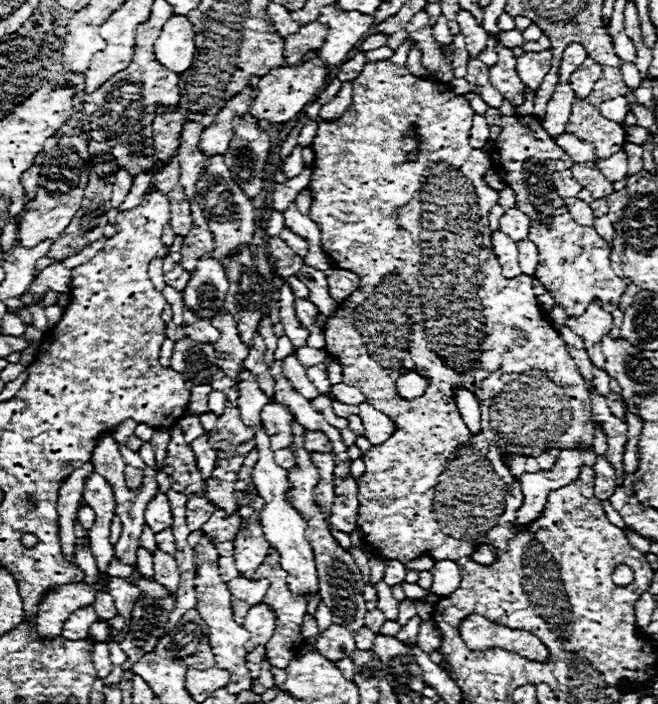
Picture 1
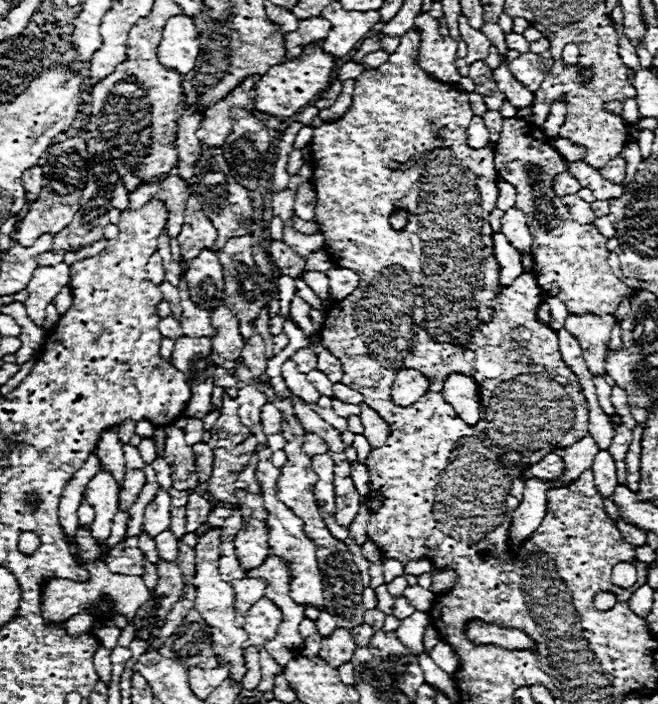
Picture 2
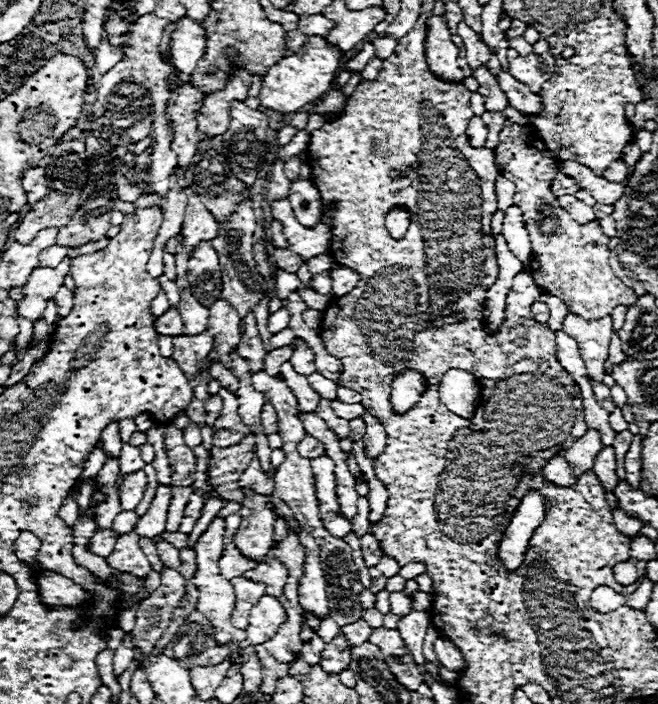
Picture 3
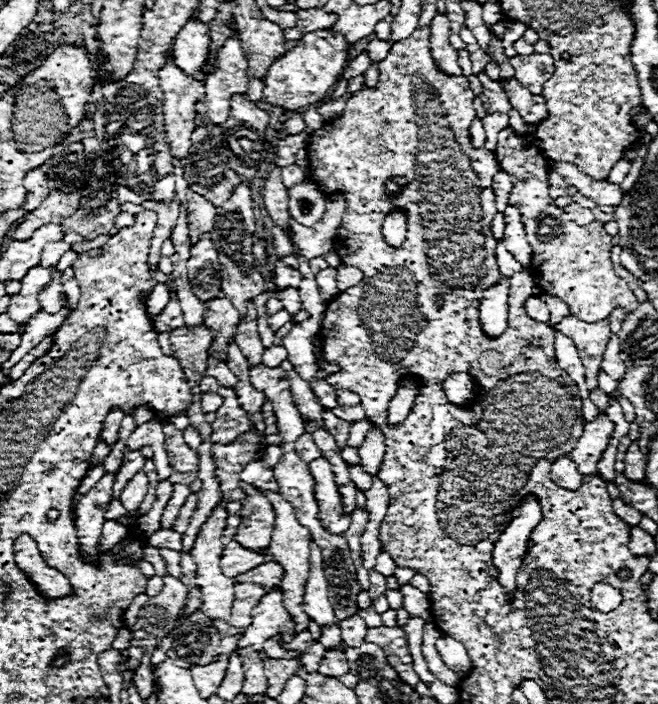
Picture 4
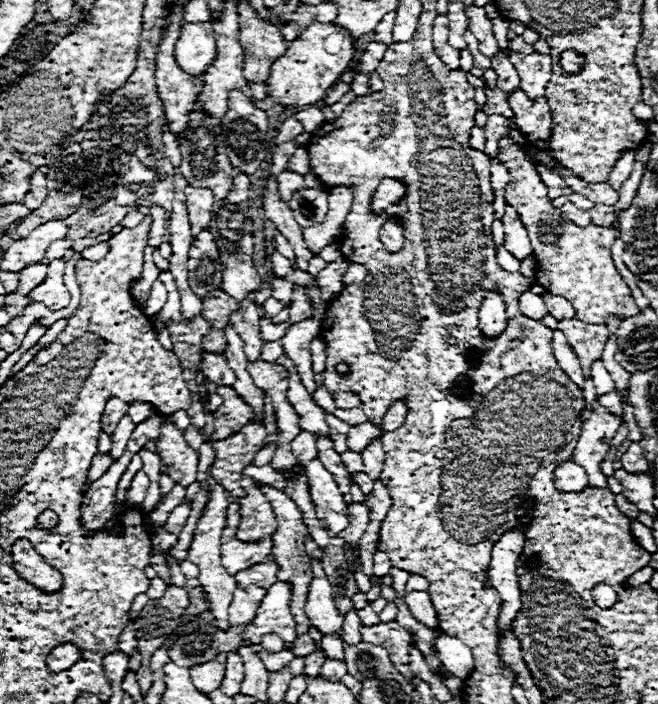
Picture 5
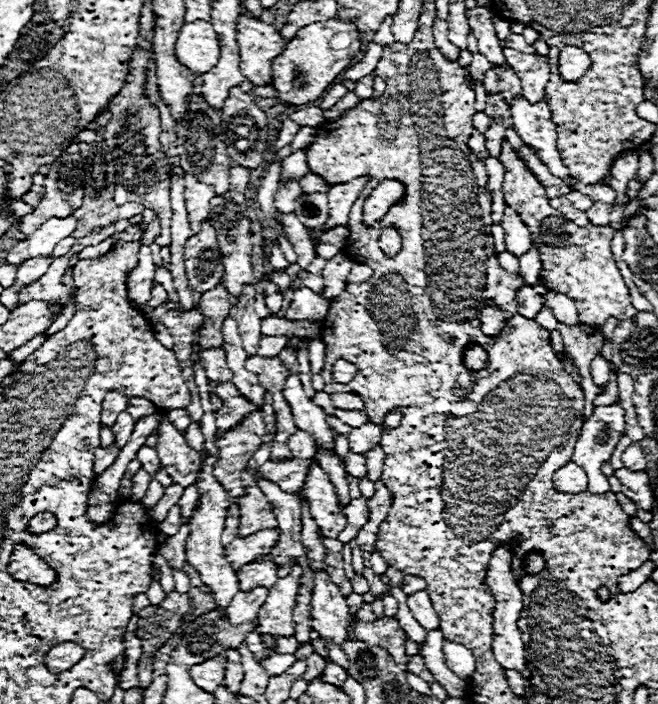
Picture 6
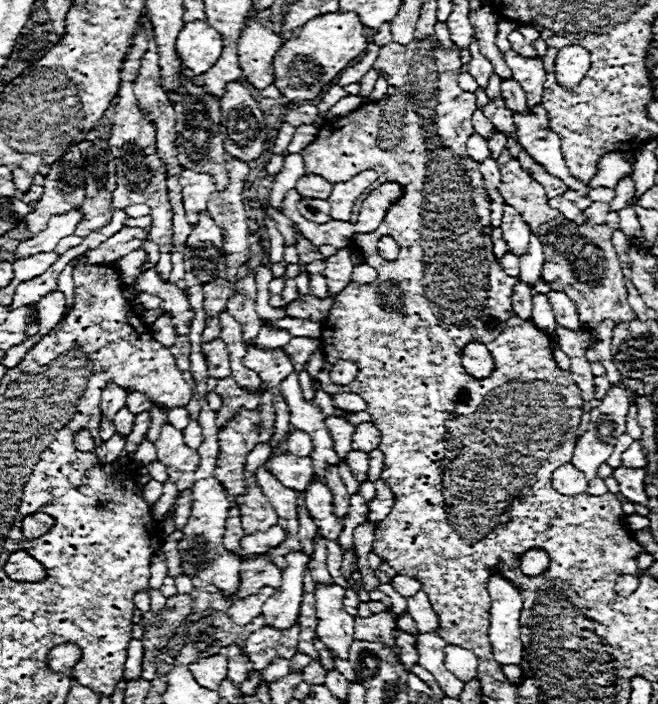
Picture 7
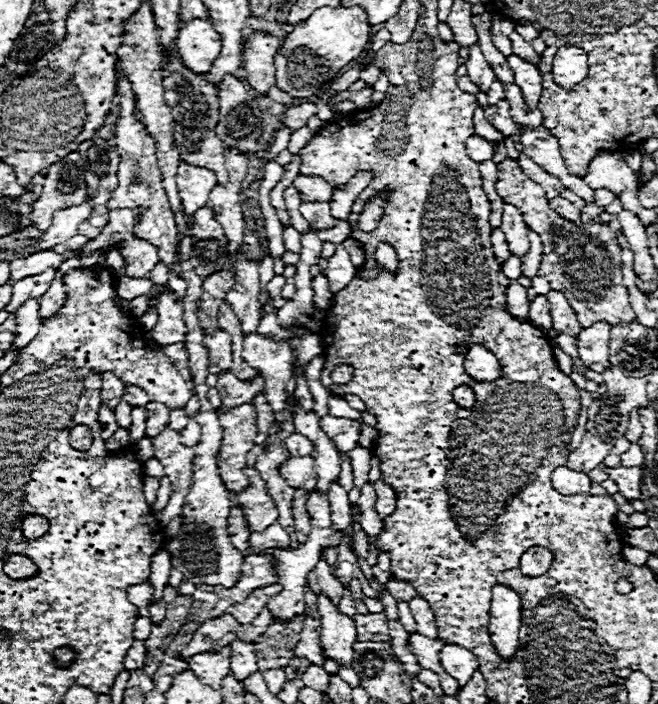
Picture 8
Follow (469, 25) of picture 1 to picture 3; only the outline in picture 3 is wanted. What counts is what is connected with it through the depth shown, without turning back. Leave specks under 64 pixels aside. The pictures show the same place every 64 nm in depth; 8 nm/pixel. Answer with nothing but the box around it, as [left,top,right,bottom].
[458,20,492,70]

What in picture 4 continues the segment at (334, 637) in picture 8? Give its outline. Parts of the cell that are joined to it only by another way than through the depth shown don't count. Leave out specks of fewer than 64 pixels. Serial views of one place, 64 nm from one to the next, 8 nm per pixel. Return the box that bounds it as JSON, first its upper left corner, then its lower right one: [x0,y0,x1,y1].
[304,542,338,626]

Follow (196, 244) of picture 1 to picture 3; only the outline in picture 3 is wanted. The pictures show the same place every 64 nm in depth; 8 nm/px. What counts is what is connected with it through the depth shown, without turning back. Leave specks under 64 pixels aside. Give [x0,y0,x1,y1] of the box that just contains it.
[182,190,218,254]

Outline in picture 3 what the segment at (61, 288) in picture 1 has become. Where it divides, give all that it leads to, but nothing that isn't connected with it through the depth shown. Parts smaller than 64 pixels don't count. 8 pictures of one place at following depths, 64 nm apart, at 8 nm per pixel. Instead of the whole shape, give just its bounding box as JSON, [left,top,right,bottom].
[18,256,71,320]

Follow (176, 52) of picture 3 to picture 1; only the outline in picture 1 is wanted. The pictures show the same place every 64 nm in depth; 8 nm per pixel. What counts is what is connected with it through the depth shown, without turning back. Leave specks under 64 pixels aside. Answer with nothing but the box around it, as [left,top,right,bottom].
[154,16,196,74]

